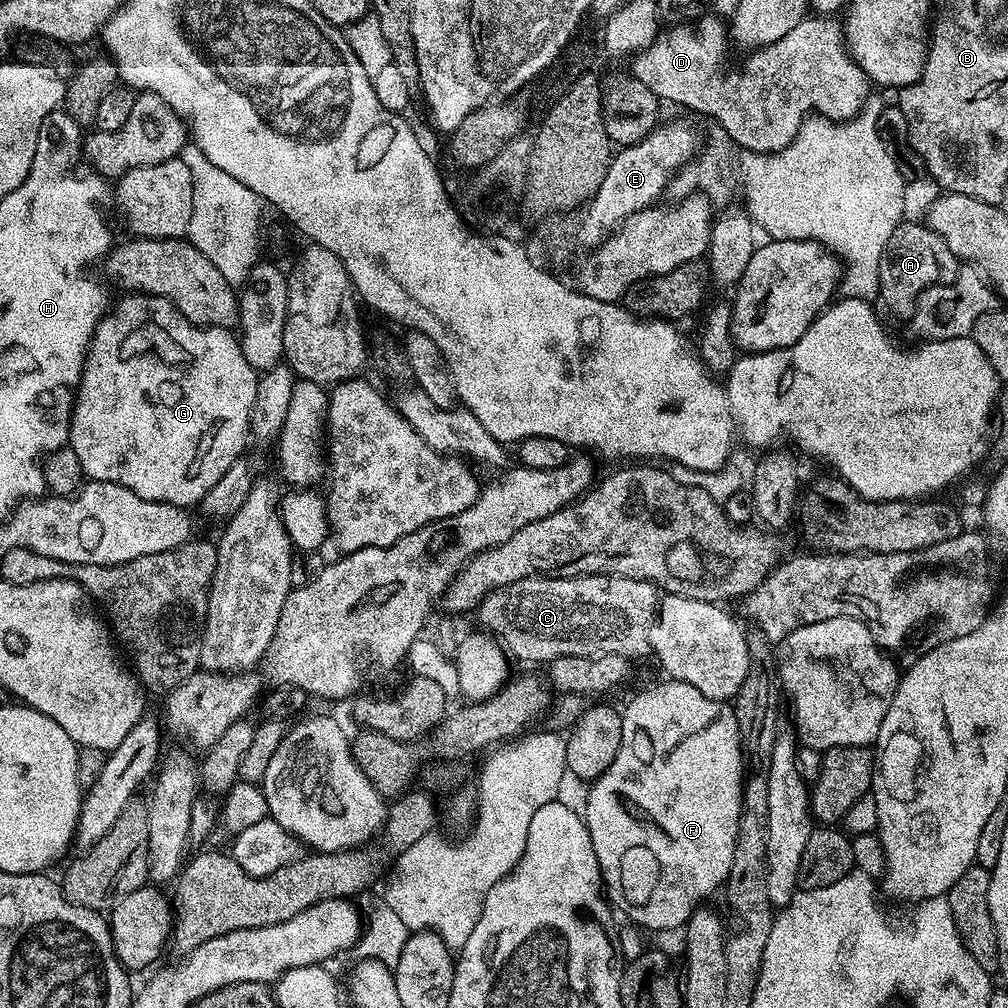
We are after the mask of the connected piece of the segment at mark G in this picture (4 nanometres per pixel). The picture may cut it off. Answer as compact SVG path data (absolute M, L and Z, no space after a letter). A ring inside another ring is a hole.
M128 294L125 300L111 305L103 318L98 322L96 333L88 346L88 354L84 357L84 369L80 375L80 387L76 389L76 398L72 406L72 425L68 431L68 444L78 454L78 462L82 462L82 470L88 480L114 482L118 486L126 486L138 498L146 498L163 504L177 506L199 505L200 499L206 495L226 474L226 470L234 461L241 459L244 439L249 439L250 414L254 406L254 394L258 372L252 368L243 354L241 341L226 328L205 328L191 322L175 308L166 298L147 294Z

